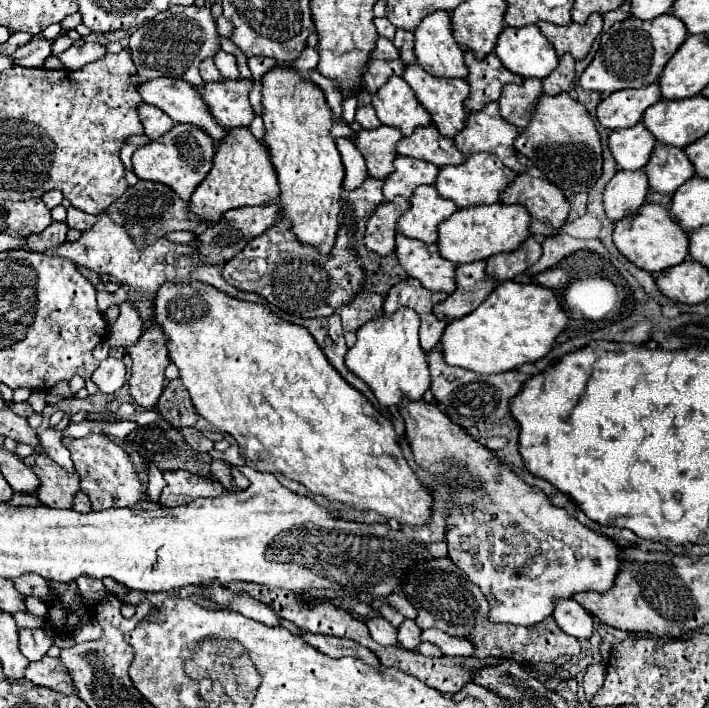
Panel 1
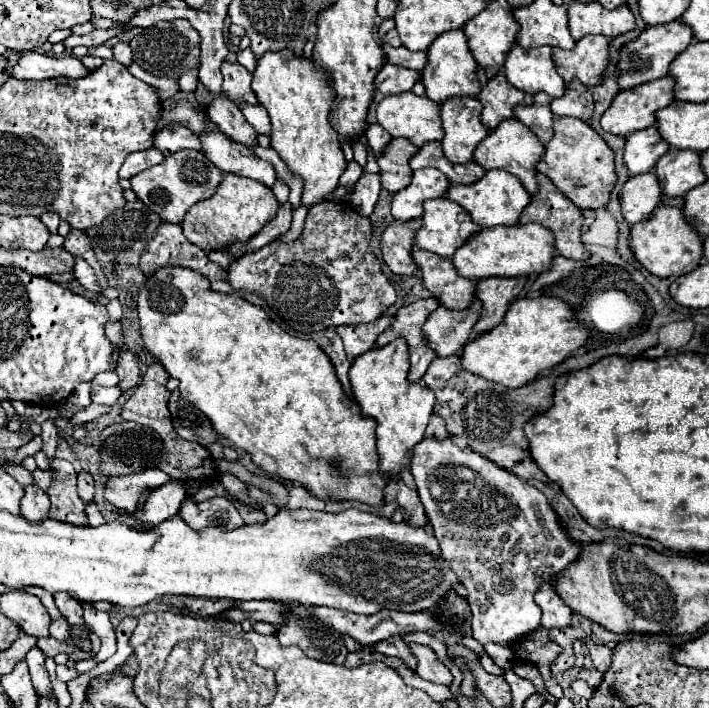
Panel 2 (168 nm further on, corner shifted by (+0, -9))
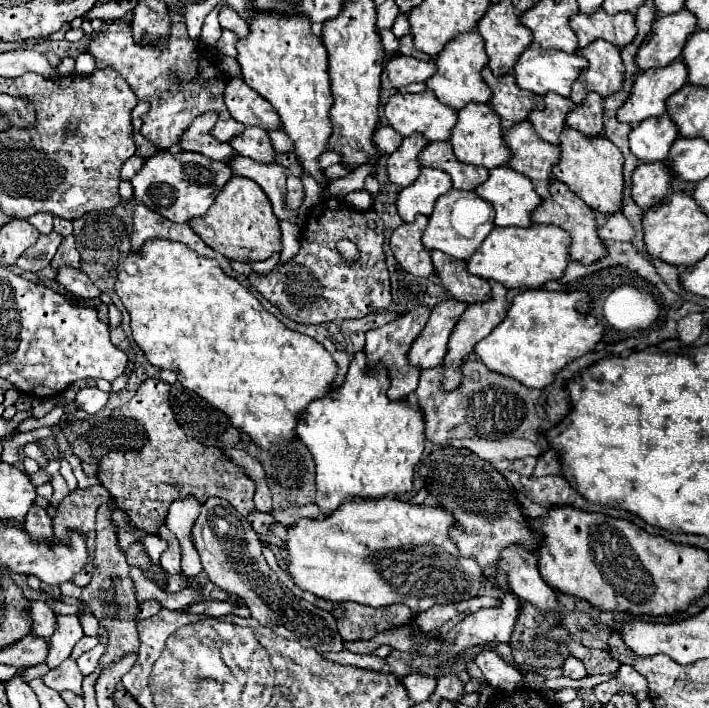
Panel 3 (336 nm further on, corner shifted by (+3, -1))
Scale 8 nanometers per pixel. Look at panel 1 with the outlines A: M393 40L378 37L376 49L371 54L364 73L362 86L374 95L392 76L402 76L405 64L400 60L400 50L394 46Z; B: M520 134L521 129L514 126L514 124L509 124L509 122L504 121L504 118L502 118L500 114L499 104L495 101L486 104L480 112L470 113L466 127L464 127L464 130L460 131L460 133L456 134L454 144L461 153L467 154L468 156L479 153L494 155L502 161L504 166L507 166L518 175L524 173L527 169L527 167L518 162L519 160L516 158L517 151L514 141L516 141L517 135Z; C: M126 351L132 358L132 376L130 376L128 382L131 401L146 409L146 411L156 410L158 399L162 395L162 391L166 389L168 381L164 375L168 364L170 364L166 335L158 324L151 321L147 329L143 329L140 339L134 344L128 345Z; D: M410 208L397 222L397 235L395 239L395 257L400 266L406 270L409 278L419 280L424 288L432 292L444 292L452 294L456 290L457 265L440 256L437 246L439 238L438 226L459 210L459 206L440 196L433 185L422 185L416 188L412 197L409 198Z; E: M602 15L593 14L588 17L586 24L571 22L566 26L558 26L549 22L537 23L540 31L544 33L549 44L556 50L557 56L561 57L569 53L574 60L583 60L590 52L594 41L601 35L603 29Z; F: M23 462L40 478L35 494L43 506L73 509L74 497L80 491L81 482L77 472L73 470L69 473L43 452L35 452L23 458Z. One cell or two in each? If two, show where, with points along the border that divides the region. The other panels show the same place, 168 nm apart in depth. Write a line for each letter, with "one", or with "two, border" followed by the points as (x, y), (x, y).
A: two, border (371, 59), (385, 59), (398, 59)
B: one
C: one
D: two, border (397, 233), (403, 233), (408, 237), (419, 239), (426, 244), (436, 243)
E: one
F: one

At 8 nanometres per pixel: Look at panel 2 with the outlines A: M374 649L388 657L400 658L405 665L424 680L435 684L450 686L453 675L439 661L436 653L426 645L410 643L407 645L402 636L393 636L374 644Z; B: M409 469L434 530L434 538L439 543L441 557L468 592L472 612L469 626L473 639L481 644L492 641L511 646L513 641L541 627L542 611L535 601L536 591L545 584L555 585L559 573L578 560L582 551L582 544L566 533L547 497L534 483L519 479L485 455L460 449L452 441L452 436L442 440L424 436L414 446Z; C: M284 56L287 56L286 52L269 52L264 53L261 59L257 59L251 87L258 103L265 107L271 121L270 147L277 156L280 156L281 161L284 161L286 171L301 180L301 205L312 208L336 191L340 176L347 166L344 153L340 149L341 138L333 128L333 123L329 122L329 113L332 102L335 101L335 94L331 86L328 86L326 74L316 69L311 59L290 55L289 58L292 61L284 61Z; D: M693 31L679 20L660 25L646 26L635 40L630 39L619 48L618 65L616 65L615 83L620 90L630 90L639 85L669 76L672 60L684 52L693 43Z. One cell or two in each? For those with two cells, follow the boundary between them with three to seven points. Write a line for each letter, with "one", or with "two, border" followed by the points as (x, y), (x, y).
A: two, border (408, 645), (407, 647), (416, 661), (415, 671)
B: one
C: one
D: one

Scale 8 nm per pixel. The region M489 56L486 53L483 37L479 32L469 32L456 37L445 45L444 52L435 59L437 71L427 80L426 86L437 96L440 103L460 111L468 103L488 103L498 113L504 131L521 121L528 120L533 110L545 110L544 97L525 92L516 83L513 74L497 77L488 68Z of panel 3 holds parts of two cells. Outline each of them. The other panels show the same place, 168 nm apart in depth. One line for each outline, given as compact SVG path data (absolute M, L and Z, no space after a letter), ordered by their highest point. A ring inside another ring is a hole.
M469 32L456 37L445 45L444 52L435 59L437 71L427 80L426 86L437 96L440 103L448 105L460 111L468 103L488 103L492 92L485 80L482 78L482 69L488 66L489 56L486 53L483 37L479 32Z
M488 66L482 69L482 78L492 92L490 105L498 113L504 131L521 121L528 120L533 110L545 110L544 97L525 92L516 83L513 74L497 77Z

